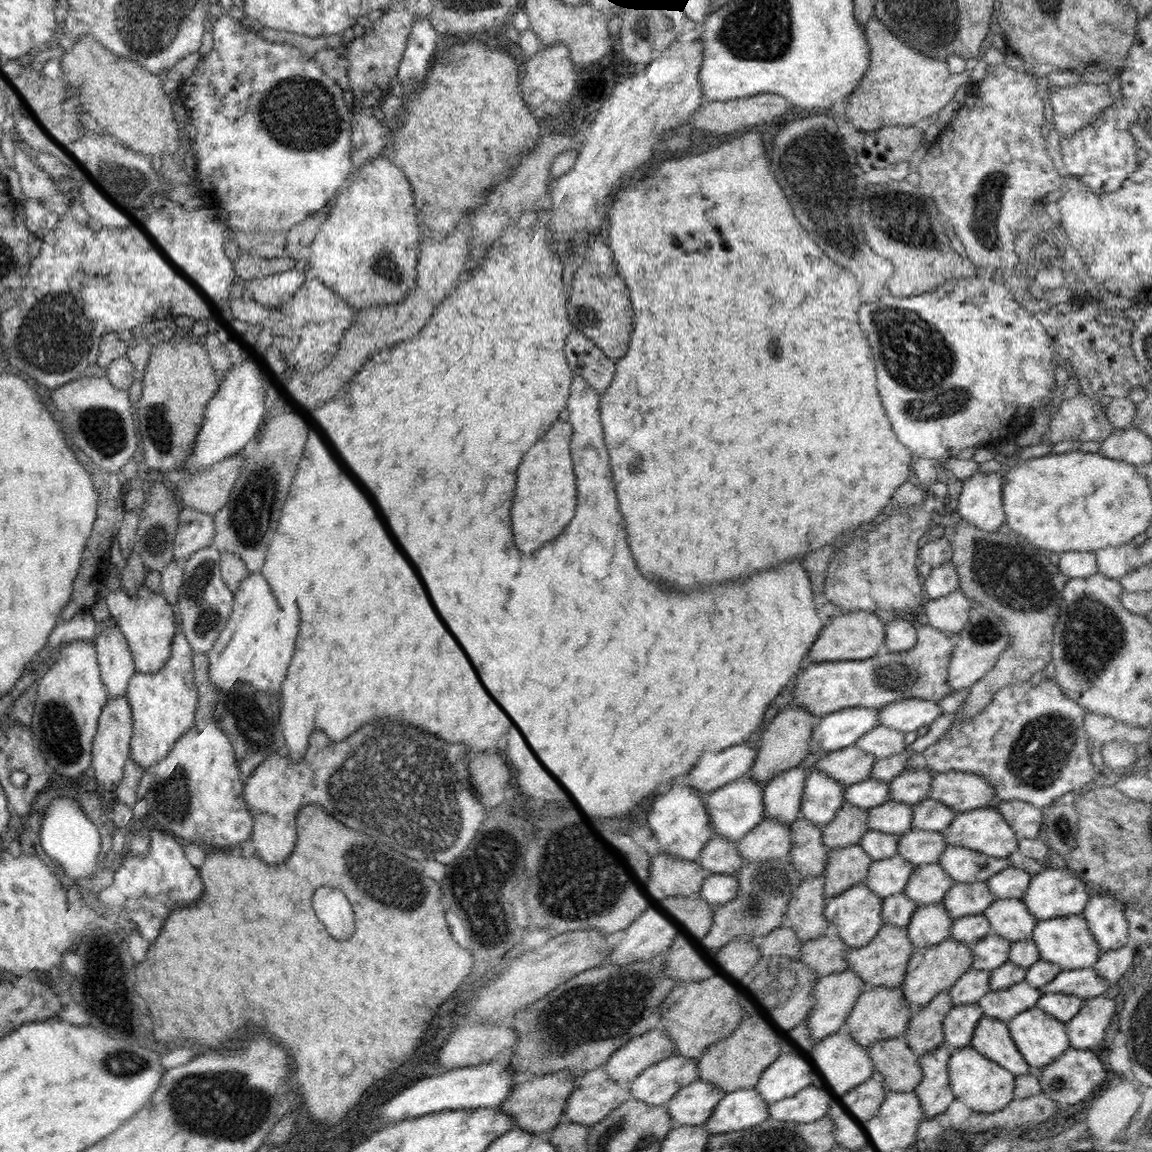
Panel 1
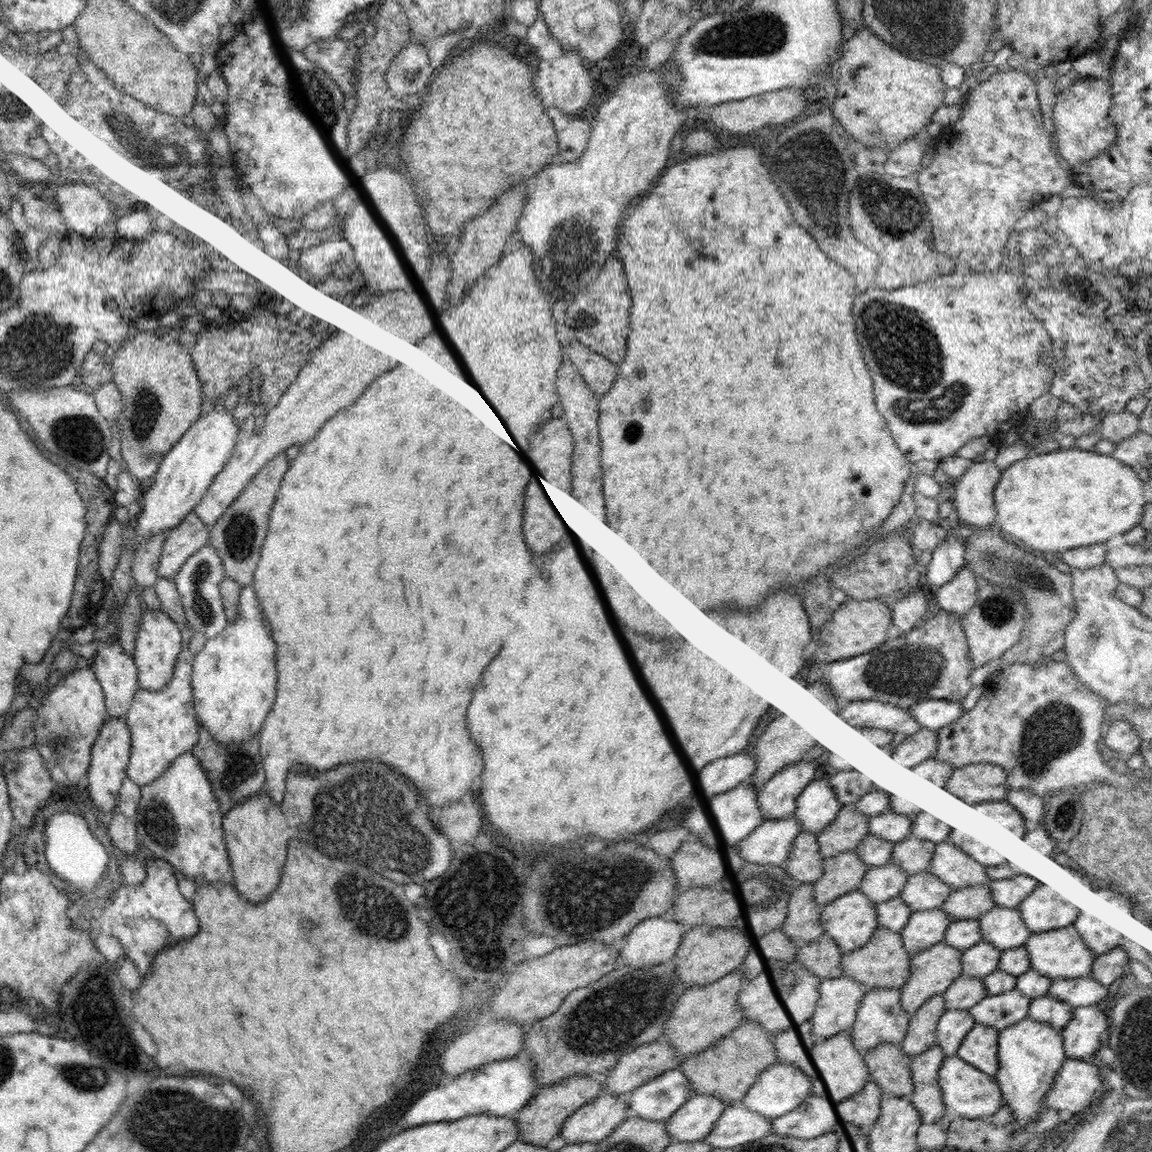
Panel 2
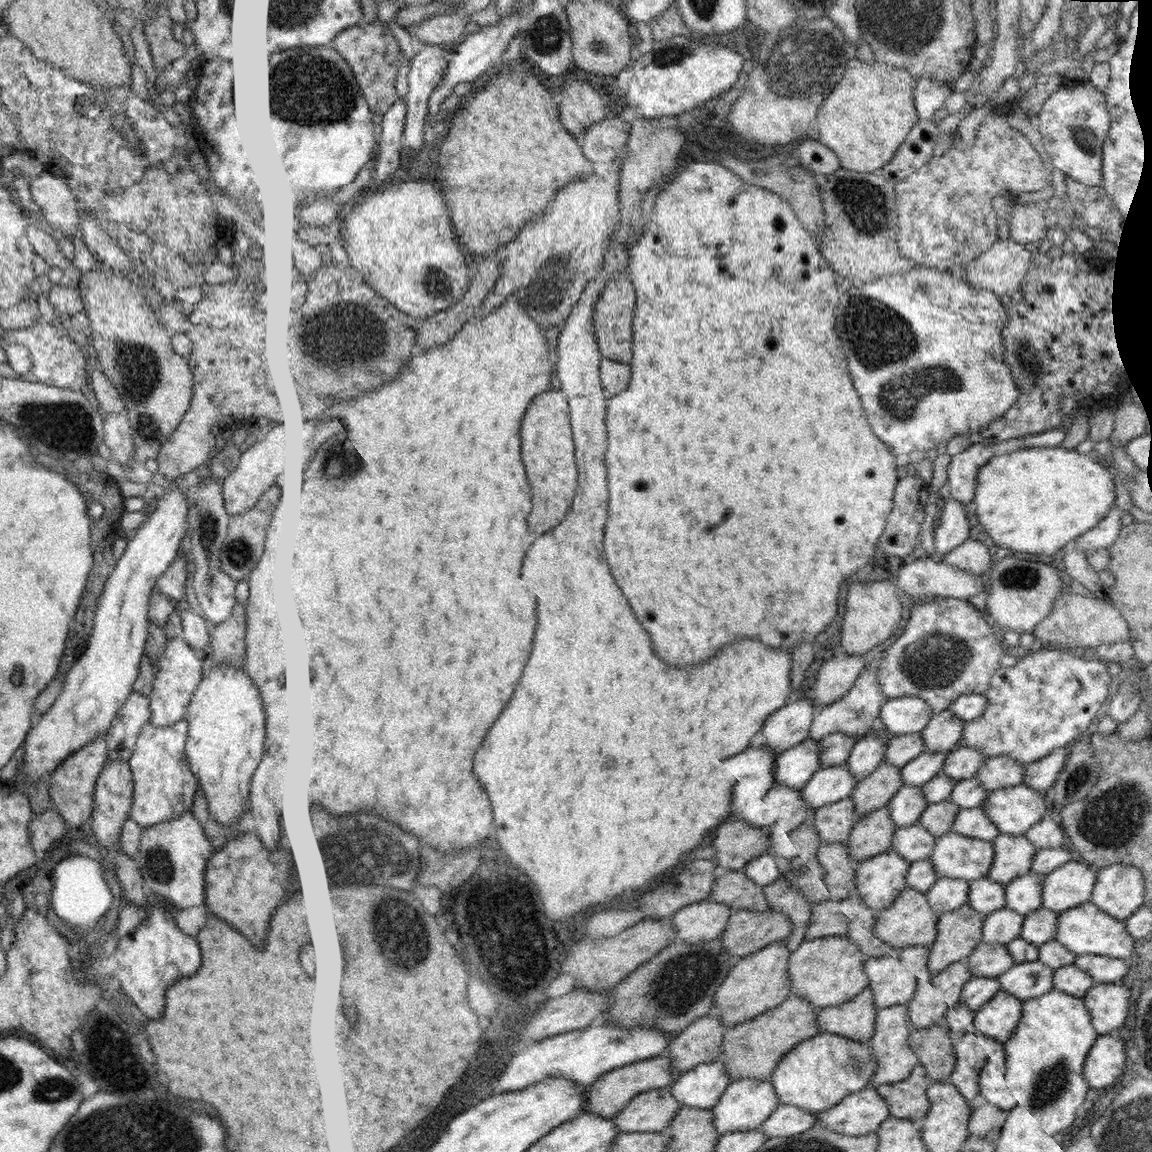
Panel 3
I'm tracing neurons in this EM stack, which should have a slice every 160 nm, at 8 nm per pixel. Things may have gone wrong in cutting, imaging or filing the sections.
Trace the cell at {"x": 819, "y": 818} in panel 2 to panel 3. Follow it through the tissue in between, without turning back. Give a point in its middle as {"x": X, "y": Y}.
{"x": 868, "y": 752}

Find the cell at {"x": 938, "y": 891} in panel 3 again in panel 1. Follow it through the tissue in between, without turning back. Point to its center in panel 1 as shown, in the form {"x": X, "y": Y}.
{"x": 930, "y": 926}

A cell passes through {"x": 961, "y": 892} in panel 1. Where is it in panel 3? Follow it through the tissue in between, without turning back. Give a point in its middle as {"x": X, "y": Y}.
{"x": 1014, "y": 854}

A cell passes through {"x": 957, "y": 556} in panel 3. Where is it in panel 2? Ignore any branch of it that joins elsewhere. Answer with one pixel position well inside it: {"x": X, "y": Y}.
{"x": 957, "y": 597}

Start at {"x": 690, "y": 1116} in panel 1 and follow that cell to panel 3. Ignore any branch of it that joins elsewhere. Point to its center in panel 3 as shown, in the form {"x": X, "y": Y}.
{"x": 746, "y": 1104}

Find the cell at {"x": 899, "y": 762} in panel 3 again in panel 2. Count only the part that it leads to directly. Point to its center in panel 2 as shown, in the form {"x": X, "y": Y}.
{"x": 850, "y": 785}

